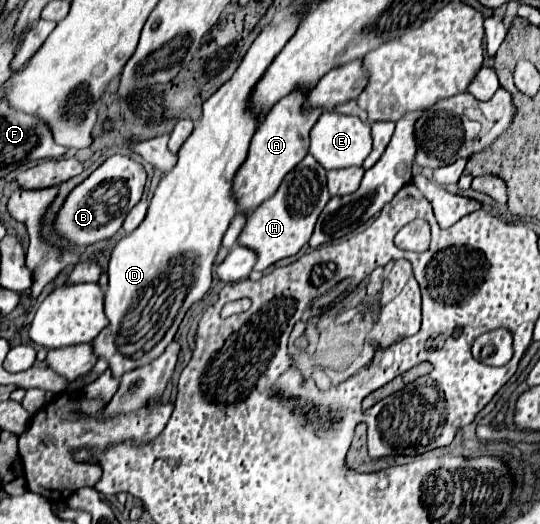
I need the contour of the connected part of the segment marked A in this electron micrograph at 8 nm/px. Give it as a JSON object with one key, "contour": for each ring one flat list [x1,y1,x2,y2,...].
{"contour":[[292,92,292,96,286,96,284,100,276,102,274,108,266,114,266,118,258,124,252,140,250,140,250,150,248,158,240,166,240,170,234,176,232,182,232,196,238,204,238,212,248,216,254,212,262,202,272,198,276,194,276,188,284,180,284,176,308,154,310,146,310,130,316,124,318,116,322,110,310,110,304,112,304,94,302,92]]}

